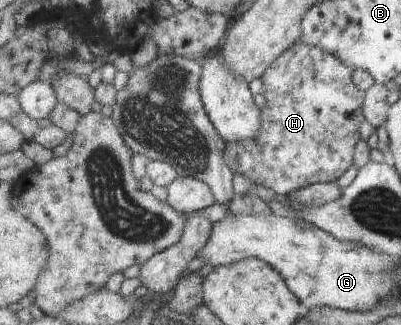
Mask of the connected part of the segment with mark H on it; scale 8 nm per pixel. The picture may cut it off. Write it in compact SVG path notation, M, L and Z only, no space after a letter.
M302 40L296 42L288 51L285 51L262 76L263 94L266 97L267 104L266 107L262 109L261 130L254 141L237 141L227 144L227 148L225 149L225 160L228 161L229 166L235 173L243 174L245 177L249 177L258 186L273 189L280 195L289 196L291 193L298 192L315 183L337 182L349 168L353 168L353 166L356 167L356 148L362 141L361 126L368 120L364 111L365 99L368 94L356 83L356 80L354 79L355 72L356 69L349 63L346 63L341 57L338 57L335 53L327 50L324 46L310 45Z

